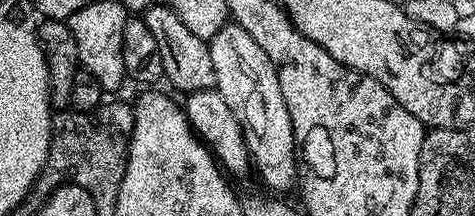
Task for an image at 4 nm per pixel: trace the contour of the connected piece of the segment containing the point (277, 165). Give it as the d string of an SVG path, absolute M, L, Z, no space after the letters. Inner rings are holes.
M228 21L210 39L209 46L213 57L214 88L225 97L229 109L233 109L233 117L237 117L245 133L254 174L259 174L272 192L287 193L283 191L294 188L297 183L297 148L293 121L285 97L281 97L281 85L273 61L269 61L265 49L261 49L261 45L257 45L257 41L253 41L253 37L234 21Z

